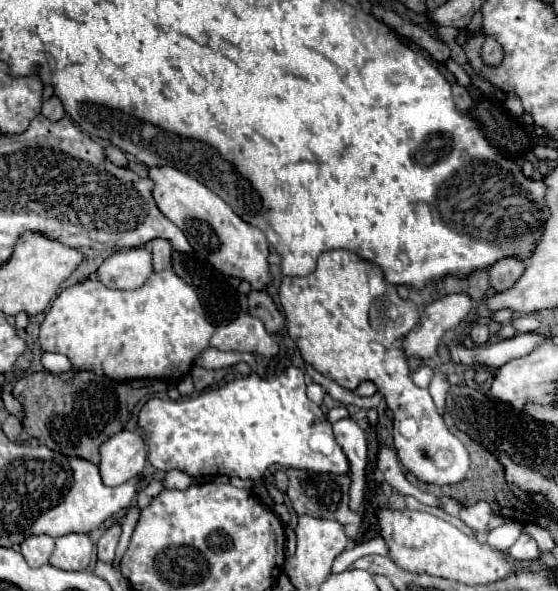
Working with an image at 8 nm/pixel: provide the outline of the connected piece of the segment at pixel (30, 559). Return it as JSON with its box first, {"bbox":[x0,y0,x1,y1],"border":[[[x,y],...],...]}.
{"bbox":[22,535,54,567],"border":[[[30,535],[22,543],[22,555],[30,567],[40,567],[48,563],[54,551],[54,539],[48,535]]]}

